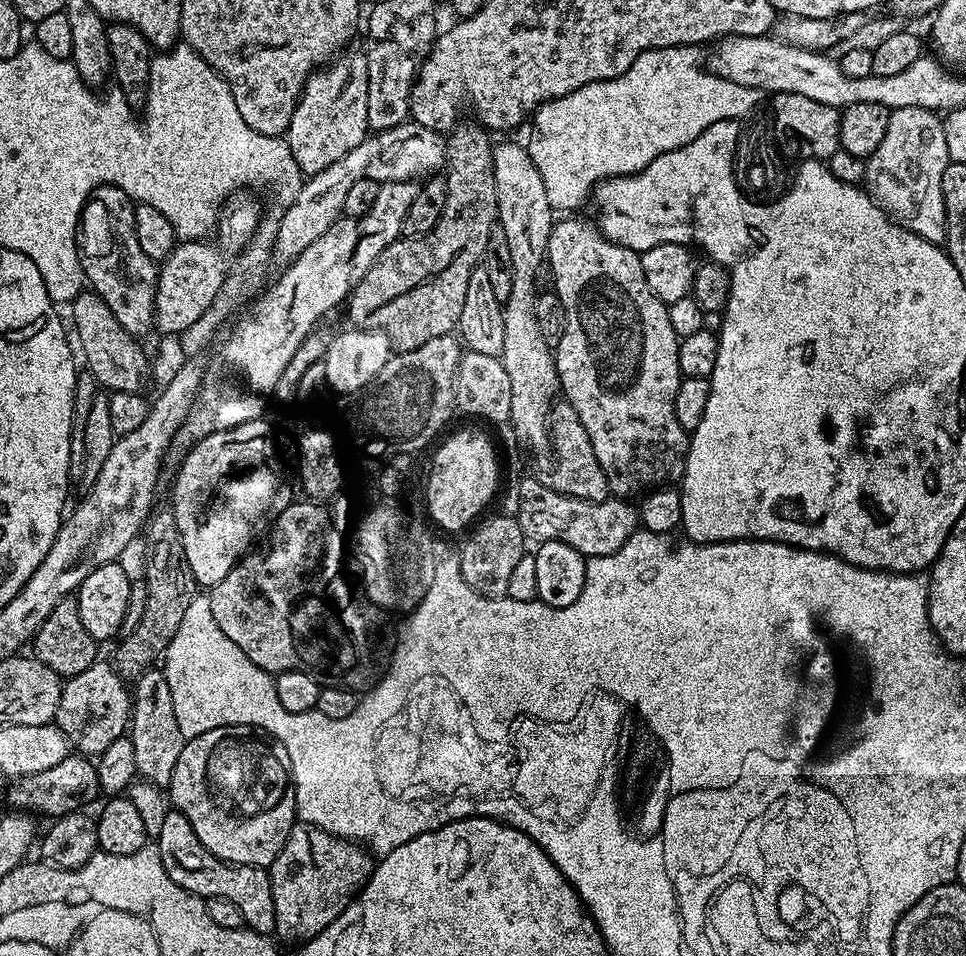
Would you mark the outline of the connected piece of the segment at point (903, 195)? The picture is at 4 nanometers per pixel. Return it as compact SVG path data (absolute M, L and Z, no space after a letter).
M906 106L891 109L886 134L878 150L868 157L864 175L868 195L895 224L901 224L906 230L918 234L918 238L926 238L926 242L938 245L943 245L946 240L942 174L950 163L943 124L943 119L931 108Z

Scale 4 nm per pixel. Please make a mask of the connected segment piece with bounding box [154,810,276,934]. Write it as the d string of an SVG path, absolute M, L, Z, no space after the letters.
M169 810L166 819L162 822L162 830L154 838L158 851L162 854L162 866L166 866L166 874L182 886L190 894L203 898L227 898L242 910L245 925L253 932L272 934L276 931L274 918L274 894L270 886L267 868L242 866L241 864L228 864L218 859L194 834L194 826L190 826L187 818L175 810Z

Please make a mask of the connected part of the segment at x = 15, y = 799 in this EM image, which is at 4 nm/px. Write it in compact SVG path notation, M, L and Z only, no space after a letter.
M69 754L62 762L58 762L58 765L15 779L11 784L13 785L9 788L6 798L13 811L26 811L30 814L44 812L52 816L51 818L81 811L88 806L86 804L92 803L97 797L99 799L101 795L95 763L80 754Z

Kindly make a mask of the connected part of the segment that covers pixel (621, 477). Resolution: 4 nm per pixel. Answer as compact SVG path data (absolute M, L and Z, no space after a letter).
M591 219L588 220L560 220L552 226L550 242L546 253L547 267L552 267L552 280L558 298L562 298L562 306L566 314L566 330L562 338L554 346L556 357L556 373L560 376L559 391L563 399L571 404L573 410L582 418L582 426L586 426L586 434L590 434L590 442L594 446L594 455L598 457L598 466L608 479L608 491L616 498L632 498L635 492L647 493L649 490L675 485L684 479L684 467L688 461L688 441L690 434L682 426L678 426L678 416L674 414L674 398L678 394L681 382L680 367L678 366L678 346L680 337L677 336L670 322L669 305L662 303L650 290L646 278L642 274L640 253L630 250L613 240L607 240L600 233L599 227Z

